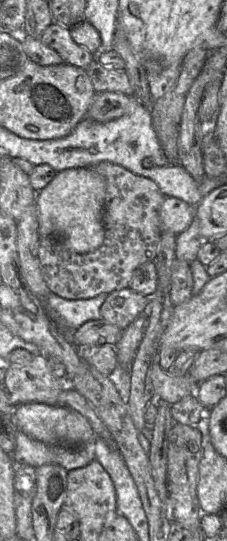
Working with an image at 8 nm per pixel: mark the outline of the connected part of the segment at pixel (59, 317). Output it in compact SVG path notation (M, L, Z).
M52 292L43 300L53 322L67 335L90 320L101 319L100 309L107 294L90 299L68 300Z

